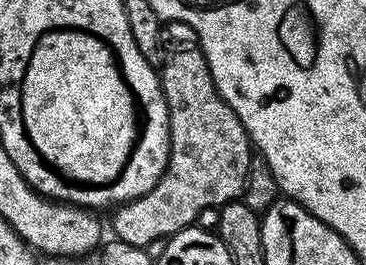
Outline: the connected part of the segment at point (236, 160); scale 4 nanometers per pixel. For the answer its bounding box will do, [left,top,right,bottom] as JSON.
[112,48,251,248]

